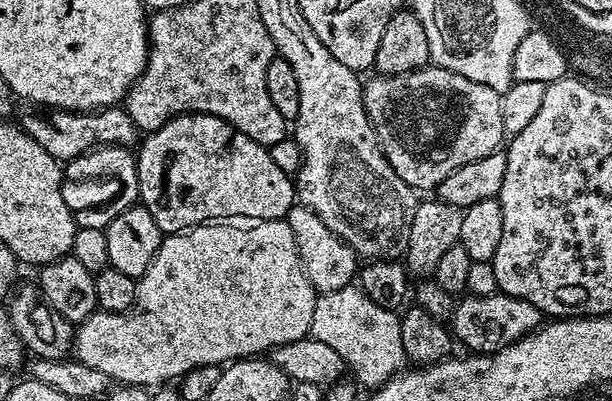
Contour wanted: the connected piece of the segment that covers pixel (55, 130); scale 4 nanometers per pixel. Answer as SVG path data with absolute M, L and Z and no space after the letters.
M24 101L19 104L18 115L19 111L20 130L34 137L34 141L38 141L38 145L42 145L42 149L46 149L46 153L50 153L50 157L54 157L61 164L84 155L97 145L132 149L138 143L134 121L130 121L130 113L120 105L101 107L98 111L64 111L61 107L37 106L34 109L33 104Z

